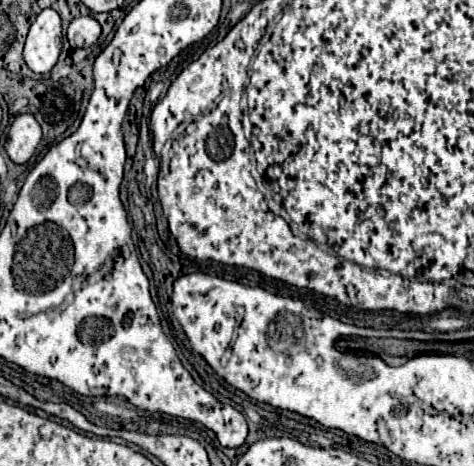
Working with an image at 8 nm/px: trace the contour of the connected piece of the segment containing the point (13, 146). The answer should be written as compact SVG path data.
M18 115L8 131L6 151L14 163L26 163L42 139L42 129L34 115Z

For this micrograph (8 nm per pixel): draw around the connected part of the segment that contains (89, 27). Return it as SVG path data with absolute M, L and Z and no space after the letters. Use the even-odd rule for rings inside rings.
M78 17L68 27L68 41L72 47L92 47L102 33L100 23L94 17Z

